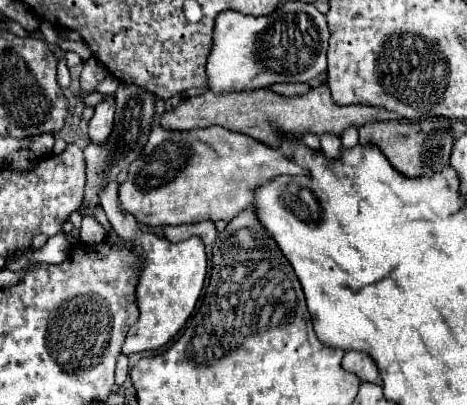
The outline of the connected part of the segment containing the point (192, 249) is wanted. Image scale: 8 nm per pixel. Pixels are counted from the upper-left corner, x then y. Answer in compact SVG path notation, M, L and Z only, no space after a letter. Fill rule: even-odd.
M110 181L104 185L98 193L100 205L104 207L108 221L116 235L124 241L128 241L134 251L142 257L144 265L140 271L140 279L136 285L136 305L138 305L138 321L130 327L126 333L126 341L122 345L124 355L132 353L142 353L142 351L152 351L160 349L166 343L170 343L176 333L182 329L186 319L192 315L196 301L202 293L204 279L206 279L206 251L204 245L198 237L190 237L180 243L172 243L166 239L160 239L152 233L142 233L138 223L134 221L134 215L118 209L118 183Z

